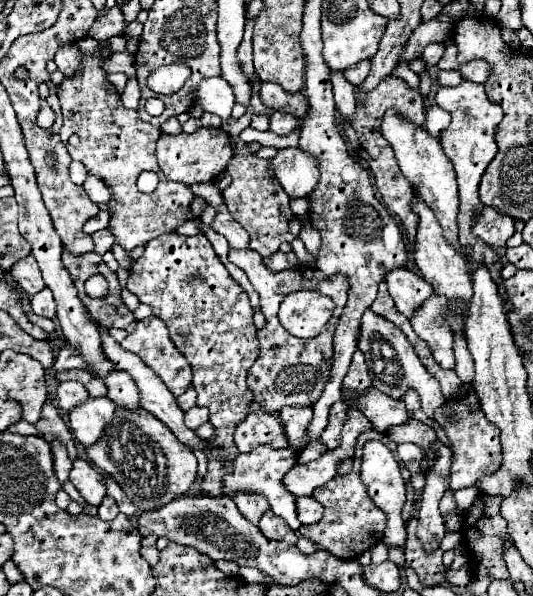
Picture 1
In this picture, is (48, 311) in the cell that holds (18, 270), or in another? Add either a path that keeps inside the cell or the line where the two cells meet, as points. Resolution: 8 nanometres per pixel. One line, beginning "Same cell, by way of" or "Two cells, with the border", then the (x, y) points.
Two cells, with the border (30, 296), (36, 295), (37, 293), (39, 293), (39, 291), (42, 291), (46, 286)

